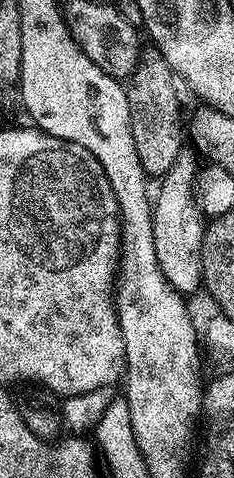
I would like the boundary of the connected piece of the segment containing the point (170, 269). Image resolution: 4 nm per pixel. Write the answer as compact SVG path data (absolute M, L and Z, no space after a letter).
M182 148L179 156L175 156L175 164L160 179L161 187L155 190L155 197L152 199L153 204L153 231L155 232L155 256L159 260L159 268L163 276L167 276L169 283L175 287L183 296L190 296L203 286L201 276L201 243L205 237L206 227L201 226L203 211L201 203L195 193L195 183L199 177L199 165L197 158L189 151L189 148Z

